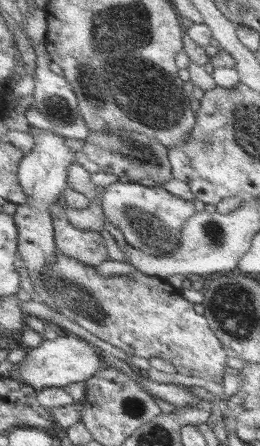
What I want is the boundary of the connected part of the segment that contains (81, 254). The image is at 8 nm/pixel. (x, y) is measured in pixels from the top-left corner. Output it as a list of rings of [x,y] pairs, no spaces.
[[[64,202],[53,206],[53,216],[56,222],[57,244],[59,252],[65,253],[91,266],[99,266],[105,260],[111,260],[109,248],[101,231],[81,230],[71,222]]]

